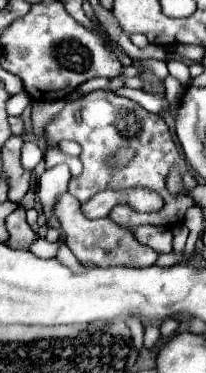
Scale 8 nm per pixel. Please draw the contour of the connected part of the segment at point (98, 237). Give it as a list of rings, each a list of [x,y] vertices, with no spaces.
[[[64,193],[56,205],[56,215],[68,233],[68,247],[76,255],[76,259],[82,265],[100,265],[100,267],[114,267],[114,265],[124,265],[124,267],[150,267],[156,263],[158,253],[152,247],[146,247],[138,243],[128,231],[124,231],[120,225],[116,225],[112,219],[86,219],[80,203],[76,197],[70,193]]]

